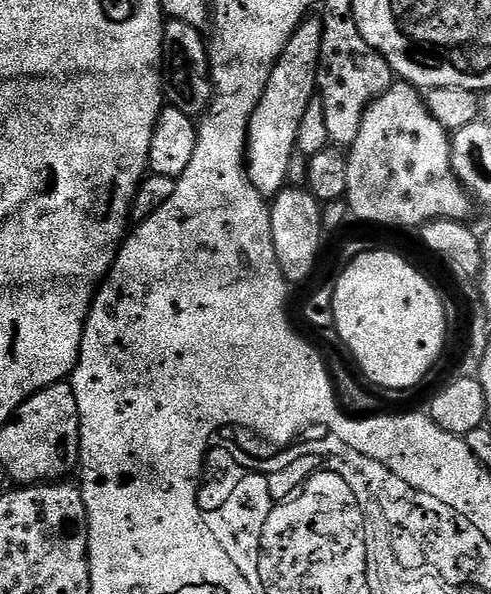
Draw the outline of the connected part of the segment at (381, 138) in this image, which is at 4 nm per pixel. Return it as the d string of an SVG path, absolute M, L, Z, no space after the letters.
M404 81L394 82L369 104L365 116L361 118L355 141L347 151L349 164L345 199L352 218L362 219L365 223L378 223L381 227L414 229L420 229L436 219L468 220L475 203L453 171L452 148L450 132L445 131L435 117L431 117L422 92Z

